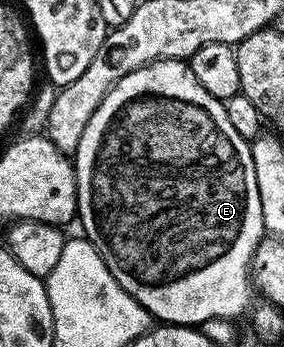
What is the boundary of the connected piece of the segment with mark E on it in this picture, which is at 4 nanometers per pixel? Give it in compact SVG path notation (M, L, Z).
M180 58L148 62L135 72L123 76L103 96L99 108L95 108L95 116L87 120L87 128L83 128L83 140L79 140L79 148L72 159L75 180L77 181L77 218L83 229L84 237L103 256L103 264L119 280L119 284L158 323L174 326L200 327L212 318L237 317L249 306L249 301L255 298L255 287L251 281L251 267L257 245L266 237L265 221L263 220L263 204L259 200L259 184L255 180L255 164L253 163L253 147L235 132L231 119L227 117L225 102L211 96L199 80L195 80L195 72L191 72L188 61Z

